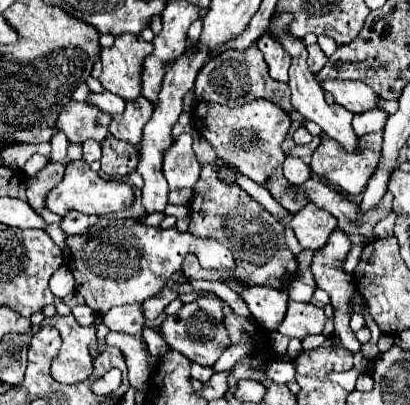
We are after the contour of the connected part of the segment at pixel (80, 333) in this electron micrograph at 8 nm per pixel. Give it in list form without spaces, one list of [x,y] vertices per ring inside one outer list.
[[[73,315],[45,317],[41,325],[53,325],[63,339],[59,355],[51,361],[51,377],[59,383],[79,383],[93,371],[89,345],[95,343],[95,327],[81,327]]]

